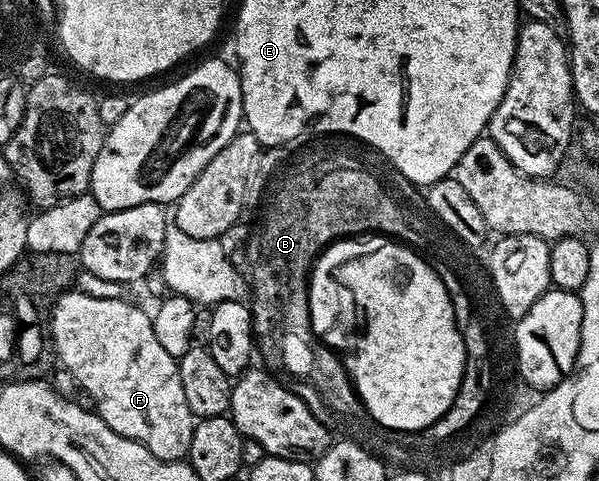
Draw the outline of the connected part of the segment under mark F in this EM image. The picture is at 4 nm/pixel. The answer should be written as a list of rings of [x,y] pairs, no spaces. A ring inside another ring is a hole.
[[[66,292],[53,303],[51,311],[51,322],[53,318],[53,346],[57,349],[57,358],[65,365],[65,370],[89,393],[89,398],[94,402],[96,413],[101,415],[102,420],[119,436],[135,440],[143,444],[157,458],[162,458],[164,462],[176,462],[184,459],[191,448],[191,436],[195,425],[195,417],[187,406],[187,399],[183,394],[183,385],[180,384],[180,372],[177,367],[178,359],[173,358],[159,345],[159,340],[153,331],[153,320],[148,313],[144,314],[137,306],[132,306],[129,302],[120,302],[117,298],[96,298],[93,294],[73,294]]]

